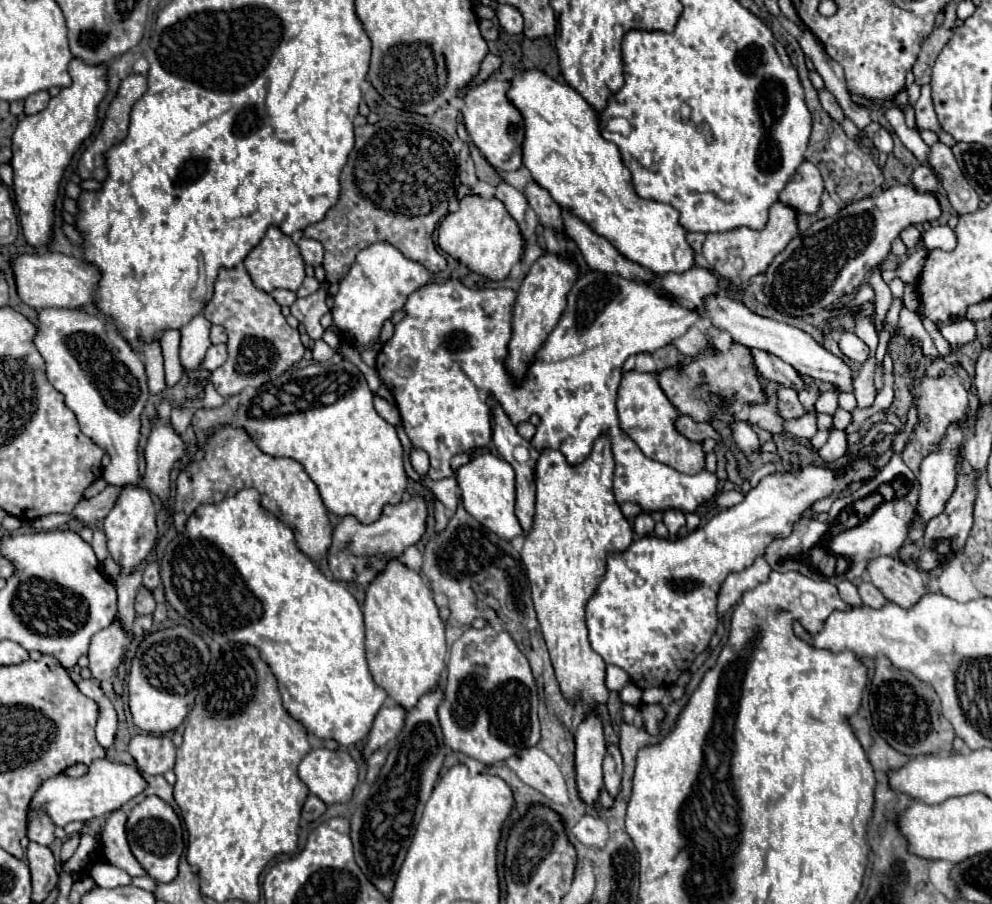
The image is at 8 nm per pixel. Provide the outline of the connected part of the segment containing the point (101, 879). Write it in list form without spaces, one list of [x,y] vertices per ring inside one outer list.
[[[105,862],[89,864],[87,872],[91,872],[95,884],[99,884],[101,888],[117,888],[117,886],[127,886],[131,882],[131,876],[125,870],[107,866]]]

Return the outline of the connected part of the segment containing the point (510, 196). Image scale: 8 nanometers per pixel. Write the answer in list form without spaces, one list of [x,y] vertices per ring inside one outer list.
[[[499,182],[497,186],[495,186],[495,196],[507,206],[507,210],[509,210],[509,214],[517,220],[517,224],[519,224],[519,228],[523,230],[523,214],[525,214],[525,208],[527,208],[527,200],[525,200],[525,196],[523,196],[523,192],[519,192],[519,190],[515,190],[511,184],[507,184],[507,182]]]

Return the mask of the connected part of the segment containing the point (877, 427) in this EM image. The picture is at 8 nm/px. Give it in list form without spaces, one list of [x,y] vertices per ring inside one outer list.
[[[881,422],[874,424],[867,432],[864,440],[865,445],[870,445],[873,439],[877,436],[879,432],[884,432],[886,434],[896,434],[899,432],[898,428],[888,422]]]

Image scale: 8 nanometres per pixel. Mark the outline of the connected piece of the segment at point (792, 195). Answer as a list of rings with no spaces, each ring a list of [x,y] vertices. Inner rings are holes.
[[[803,162],[789,178],[787,186],[779,194],[779,200],[797,212],[815,214],[819,210],[819,198],[823,194],[823,178],[815,164]]]

